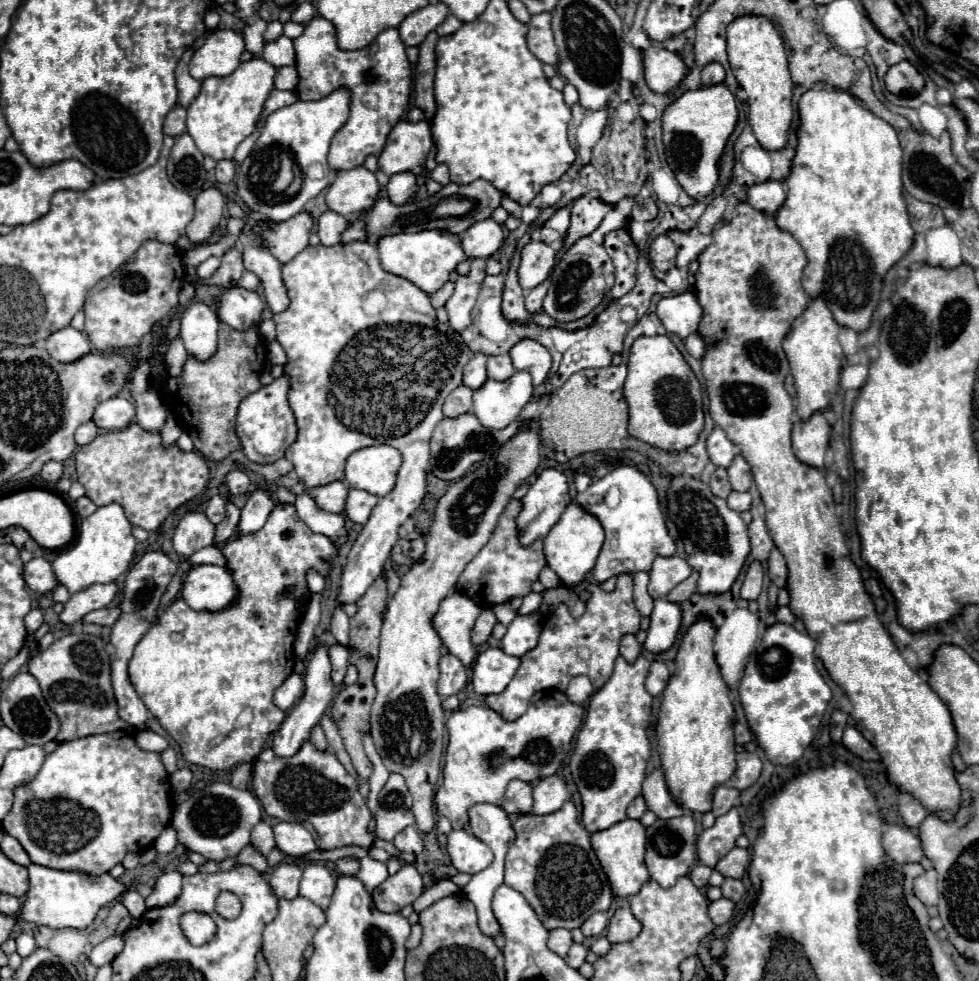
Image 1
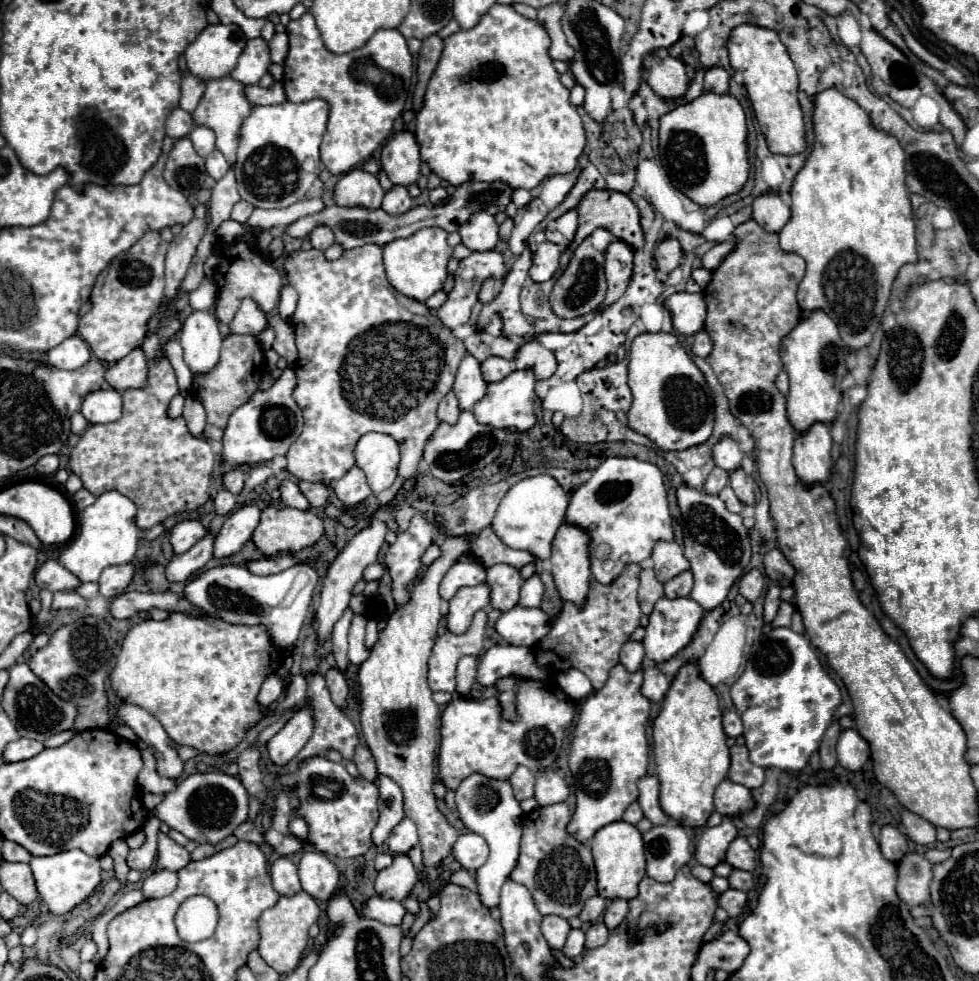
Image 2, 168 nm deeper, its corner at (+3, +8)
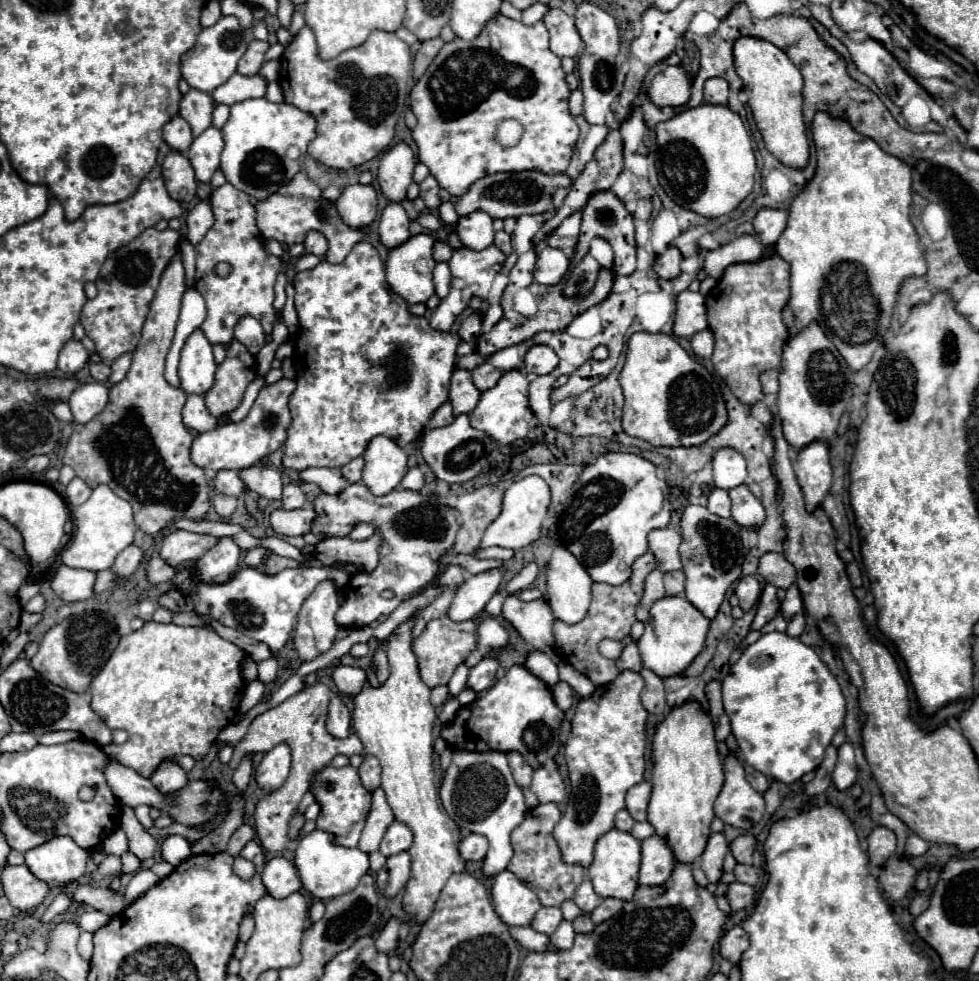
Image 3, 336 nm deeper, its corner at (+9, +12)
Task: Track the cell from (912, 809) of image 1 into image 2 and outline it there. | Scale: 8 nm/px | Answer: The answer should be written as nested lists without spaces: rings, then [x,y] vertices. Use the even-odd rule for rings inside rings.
[[[903,810],[903,814],[901,814],[901,824],[903,824],[903,828],[905,828],[905,834],[907,834],[915,844],[929,846],[929,844],[933,844],[933,842],[937,840],[935,828],[933,828],[929,822],[925,822],[923,818],[919,818],[919,816],[915,816],[913,812],[909,812],[909,810]]]

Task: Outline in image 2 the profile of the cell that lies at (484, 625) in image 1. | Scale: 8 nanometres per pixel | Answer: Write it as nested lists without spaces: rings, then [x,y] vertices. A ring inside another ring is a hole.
[[[479,610],[465,634],[453,634],[447,630],[443,636],[437,636],[429,660],[429,688],[433,692],[455,690],[457,660],[465,654],[481,654],[487,621],[485,610]]]

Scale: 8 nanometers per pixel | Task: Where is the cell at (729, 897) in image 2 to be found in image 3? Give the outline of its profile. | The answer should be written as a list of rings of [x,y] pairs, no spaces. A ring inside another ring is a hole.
[[[739,882],[729,884],[729,890],[727,890],[725,896],[729,900],[731,910],[741,910],[741,908],[747,908],[747,906],[751,906],[755,902],[753,888],[747,886],[747,884],[739,884]]]

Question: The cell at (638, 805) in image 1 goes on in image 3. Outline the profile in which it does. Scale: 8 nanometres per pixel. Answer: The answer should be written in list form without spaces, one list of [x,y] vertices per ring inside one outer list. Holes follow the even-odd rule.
[[[619,810],[617,816],[615,816],[615,828],[617,830],[623,830],[623,832],[629,832],[633,828],[635,820],[631,818],[631,814],[627,810]]]

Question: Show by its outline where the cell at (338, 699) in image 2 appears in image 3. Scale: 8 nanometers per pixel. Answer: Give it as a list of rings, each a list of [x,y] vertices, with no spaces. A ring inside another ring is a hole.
[[[333,696],[329,702],[329,718],[327,718],[327,730],[333,736],[347,736],[349,734],[349,726],[351,726],[351,712],[349,708],[343,704],[341,696]]]

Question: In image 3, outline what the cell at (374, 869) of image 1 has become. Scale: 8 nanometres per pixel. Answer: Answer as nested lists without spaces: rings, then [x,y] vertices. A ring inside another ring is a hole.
[[[393,916],[385,922],[385,926],[379,930],[377,934],[377,940],[375,940],[375,946],[381,950],[381,952],[389,952],[395,948],[397,944],[397,936],[399,936],[399,920]]]

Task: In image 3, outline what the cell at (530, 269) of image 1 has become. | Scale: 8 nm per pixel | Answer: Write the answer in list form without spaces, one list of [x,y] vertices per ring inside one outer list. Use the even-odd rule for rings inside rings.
[[[547,246],[539,256],[537,256],[537,264],[535,264],[535,282],[539,284],[557,284],[563,274],[569,268],[569,258],[563,256],[563,252],[559,252],[559,248],[551,248]]]

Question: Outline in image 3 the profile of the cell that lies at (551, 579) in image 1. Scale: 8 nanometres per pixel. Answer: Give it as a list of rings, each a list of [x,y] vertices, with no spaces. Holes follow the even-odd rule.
[[[525,476],[517,482],[513,482],[503,494],[501,514],[487,526],[479,548],[501,546],[501,548],[519,550],[519,548],[533,544],[535,540],[541,538],[541,526],[543,526],[543,520],[549,514],[549,504],[551,504],[551,490],[549,490],[549,486],[543,478]]]

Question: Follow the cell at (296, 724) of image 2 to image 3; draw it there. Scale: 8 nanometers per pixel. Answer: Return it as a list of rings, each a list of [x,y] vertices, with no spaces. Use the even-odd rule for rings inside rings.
[[[281,742],[275,748],[271,748],[261,760],[261,764],[257,766],[257,772],[255,772],[257,784],[269,790],[279,788],[287,778],[289,764],[291,764],[291,748],[287,742]]]

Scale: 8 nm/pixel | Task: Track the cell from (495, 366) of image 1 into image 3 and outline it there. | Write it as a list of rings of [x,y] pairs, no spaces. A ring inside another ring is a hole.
[[[483,362],[483,364],[479,364],[479,366],[471,372],[471,376],[473,376],[473,380],[475,380],[475,386],[483,392],[483,390],[493,388],[493,386],[497,384],[497,380],[501,378],[501,372],[499,372],[495,366],[491,366],[489,362]]]

